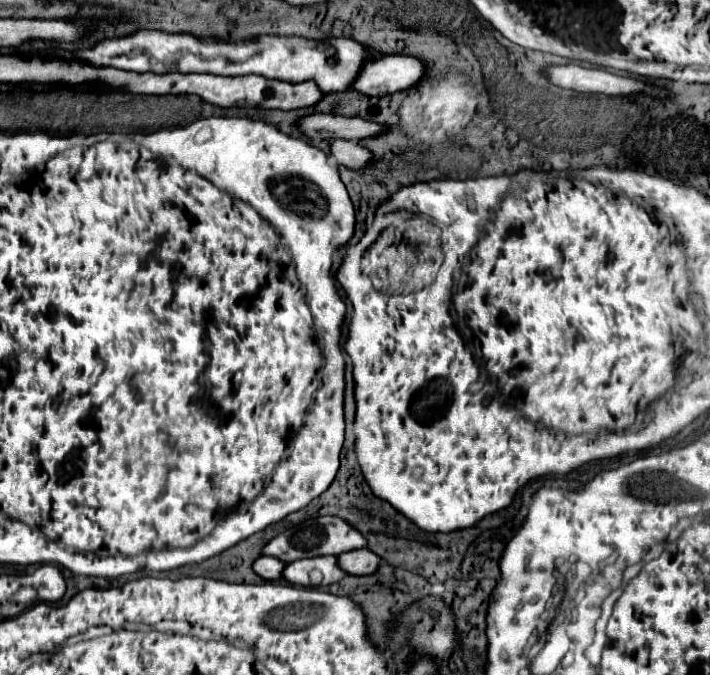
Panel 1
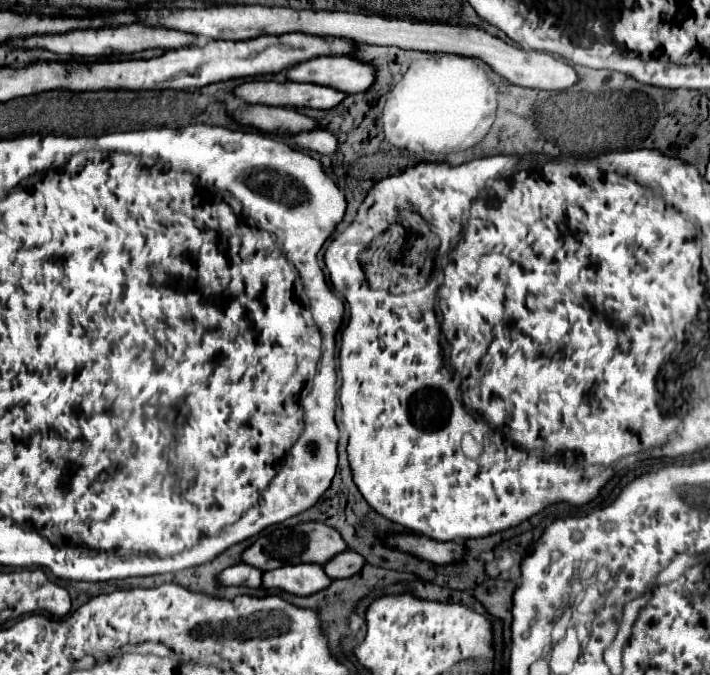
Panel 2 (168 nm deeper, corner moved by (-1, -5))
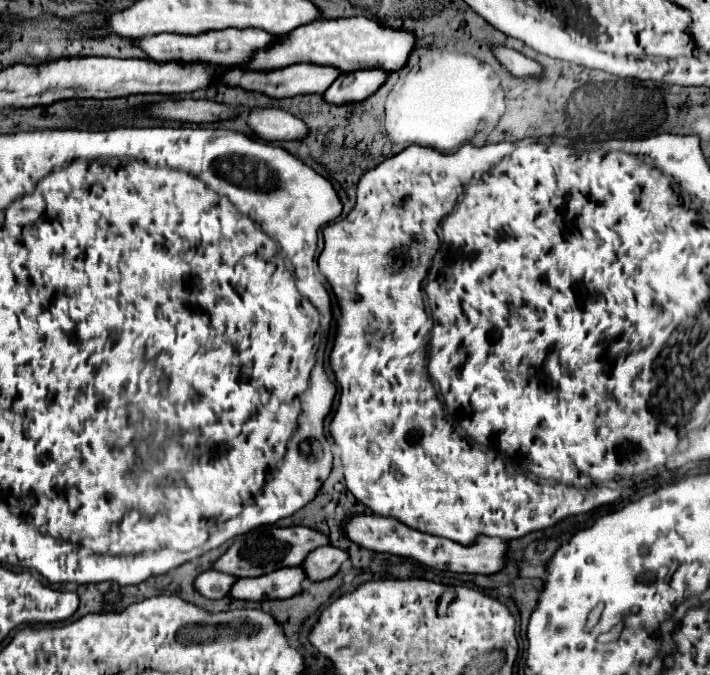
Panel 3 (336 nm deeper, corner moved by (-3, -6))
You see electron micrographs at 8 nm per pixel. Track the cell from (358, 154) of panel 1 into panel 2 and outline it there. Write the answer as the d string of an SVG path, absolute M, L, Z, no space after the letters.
M312 129L312 131L300 131L294 141L310 151L318 151L322 155L332 155L338 147L338 139L324 129Z

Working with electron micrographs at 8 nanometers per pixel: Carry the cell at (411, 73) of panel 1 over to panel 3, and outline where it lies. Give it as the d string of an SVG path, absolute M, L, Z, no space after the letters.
M292 64L288 68L280 68L280 70L270 70L270 72L260 72L260 74L250 74L238 68L228 70L222 76L222 82L228 86L240 86L244 90L256 90L256 92L264 92L272 98L288 98L288 96L296 96L296 94L324 94L326 88L336 80L336 76L340 76L342 72L330 66L318 66L318 64Z

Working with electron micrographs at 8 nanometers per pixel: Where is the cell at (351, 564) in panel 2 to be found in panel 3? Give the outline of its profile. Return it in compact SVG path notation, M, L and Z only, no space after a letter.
M324 546L316 548L316 552L312 552L312 556L308 556L308 560L304 560L302 566L308 580L322 582L336 576L348 558L350 558L348 552L334 546Z

